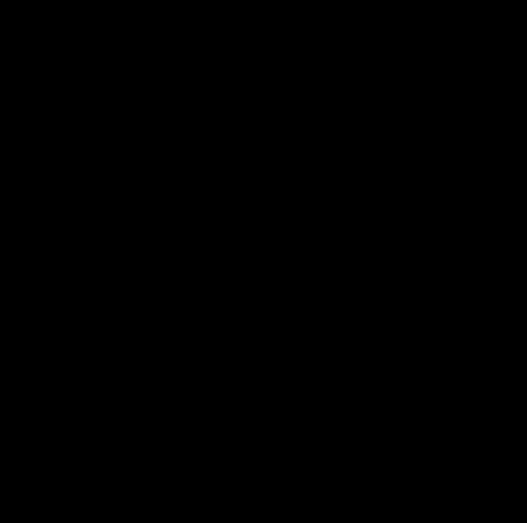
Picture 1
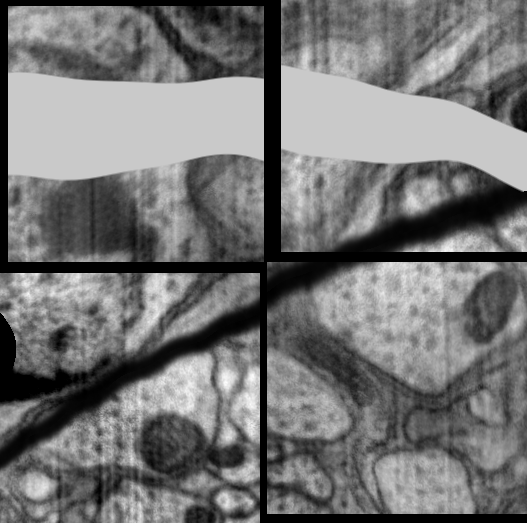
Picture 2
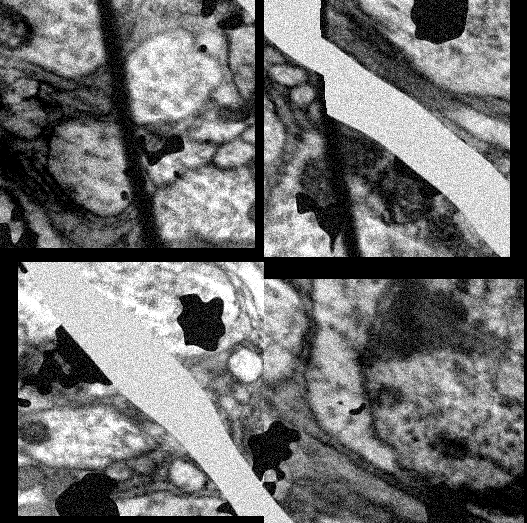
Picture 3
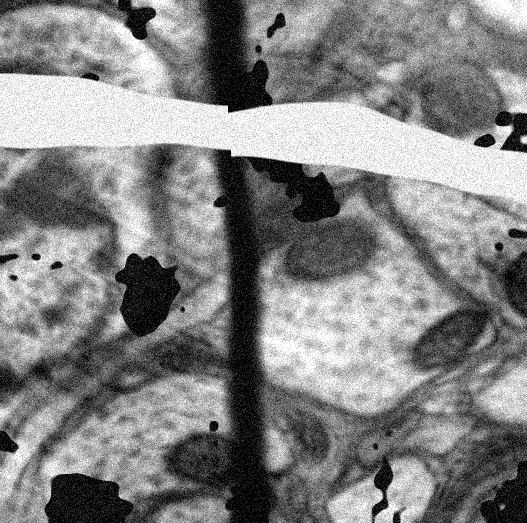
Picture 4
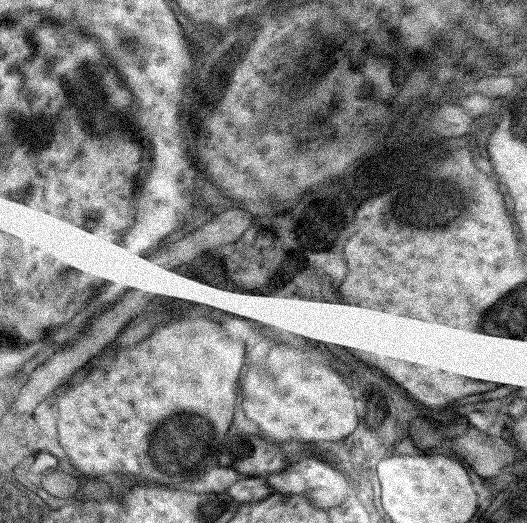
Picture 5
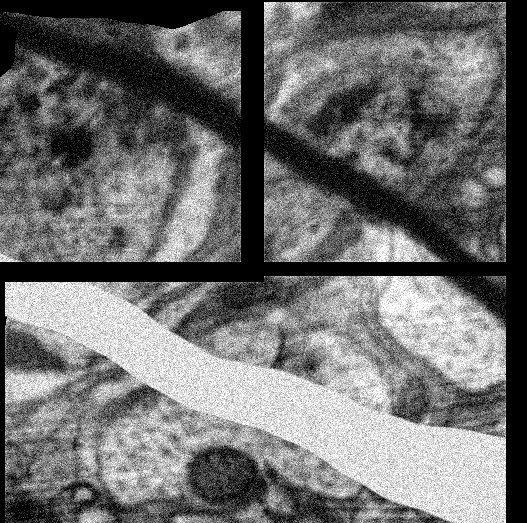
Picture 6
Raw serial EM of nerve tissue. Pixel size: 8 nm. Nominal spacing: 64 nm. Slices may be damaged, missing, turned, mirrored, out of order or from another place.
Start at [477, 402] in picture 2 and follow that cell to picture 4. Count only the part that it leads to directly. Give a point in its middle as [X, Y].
[434, 405]

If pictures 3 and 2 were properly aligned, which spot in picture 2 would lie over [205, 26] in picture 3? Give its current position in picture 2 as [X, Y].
[231, 360]

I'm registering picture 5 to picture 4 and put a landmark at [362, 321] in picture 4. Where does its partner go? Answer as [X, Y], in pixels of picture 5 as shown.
[450, 276]

